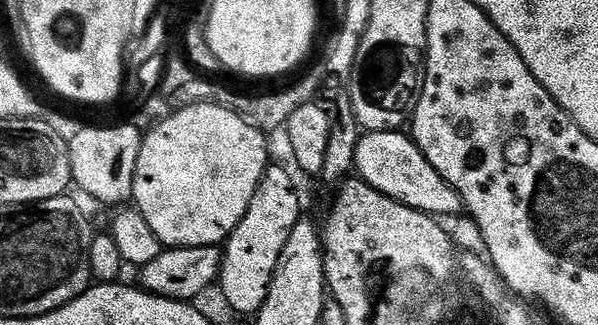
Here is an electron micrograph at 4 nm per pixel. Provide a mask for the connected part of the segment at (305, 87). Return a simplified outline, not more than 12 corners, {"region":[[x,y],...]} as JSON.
{"region":[[311,69],[276,93],[250,97],[194,75],[169,96],[175,109],[213,103],[255,129],[285,125],[319,92]]}

